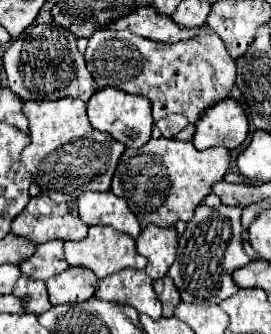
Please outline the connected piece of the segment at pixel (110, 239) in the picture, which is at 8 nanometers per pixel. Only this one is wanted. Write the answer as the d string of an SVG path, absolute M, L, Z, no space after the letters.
M93 226L89 228L87 238L79 242L65 242L65 260L69 262L69 266L91 268L99 280L125 268L141 270L147 266L147 258L135 250L135 240L129 238L127 234L113 230L111 226Z

